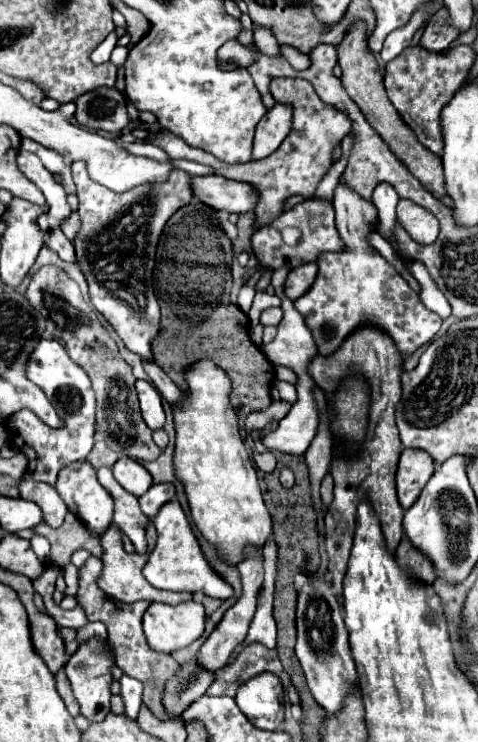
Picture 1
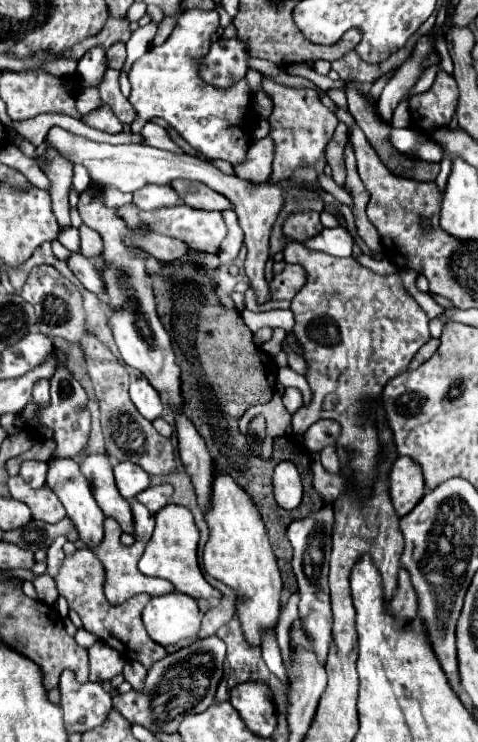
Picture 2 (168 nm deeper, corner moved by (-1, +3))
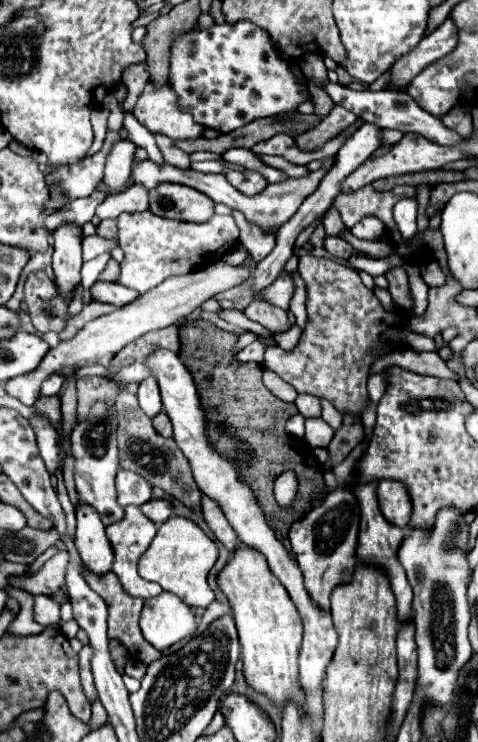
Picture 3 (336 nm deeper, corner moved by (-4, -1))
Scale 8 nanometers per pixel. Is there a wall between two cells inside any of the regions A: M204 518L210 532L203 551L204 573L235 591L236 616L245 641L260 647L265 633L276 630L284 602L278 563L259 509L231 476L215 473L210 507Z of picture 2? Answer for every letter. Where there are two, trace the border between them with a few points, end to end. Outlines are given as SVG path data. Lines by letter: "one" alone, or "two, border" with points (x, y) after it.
A: one

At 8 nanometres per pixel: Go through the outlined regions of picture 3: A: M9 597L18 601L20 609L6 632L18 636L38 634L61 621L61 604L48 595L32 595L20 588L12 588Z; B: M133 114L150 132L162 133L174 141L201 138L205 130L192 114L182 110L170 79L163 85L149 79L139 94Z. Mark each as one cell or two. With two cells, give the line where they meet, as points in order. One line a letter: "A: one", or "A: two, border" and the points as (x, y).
A: two, border (35, 595), (32, 606), (33, 617), (41, 625), (45, 626)
B: one

